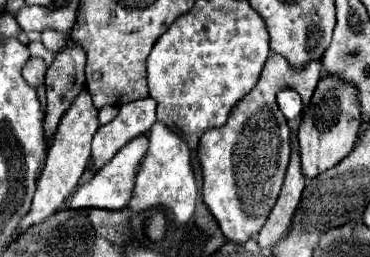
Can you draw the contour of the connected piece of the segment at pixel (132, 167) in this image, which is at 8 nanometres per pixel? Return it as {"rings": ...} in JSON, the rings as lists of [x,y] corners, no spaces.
{"rings":[[[135,137],[135,141],[129,141],[127,145],[123,145],[123,149],[119,149],[119,153],[115,153],[115,157],[103,165],[103,169],[99,169],[87,183],[79,185],[77,191],[71,195],[71,199],[67,199],[65,207],[67,209],[109,209],[109,211],[117,211],[123,209],[127,205],[127,201],[131,199],[133,193],[133,181],[139,169],[139,161],[145,157],[149,147],[147,137]]]}

